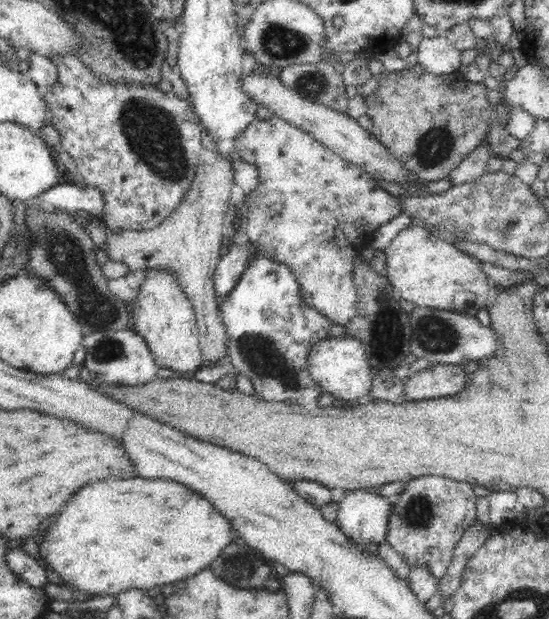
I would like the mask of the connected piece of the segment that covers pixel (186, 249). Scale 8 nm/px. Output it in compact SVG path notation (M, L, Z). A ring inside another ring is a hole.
M217 159L210 165L197 166L197 174L195 180L191 184L191 188L187 190L185 198L181 200L181 204L167 216L155 228L147 231L111 231L107 228L107 241L102 250L107 251L109 259L114 262L121 262L127 265L131 271L143 270L149 271L152 269L169 271L181 287L181 290L187 295L187 299L193 305L195 312L198 335L200 336L201 356L207 366L217 366L217 362L223 362L229 357L229 337L225 331L225 323L219 311L220 306L217 304L217 296L214 289L213 274L217 270L217 264L221 258L219 250L221 245L226 242L227 229L227 214L229 205L234 204L232 200L232 190L234 188L234 170L231 163L227 159Z

